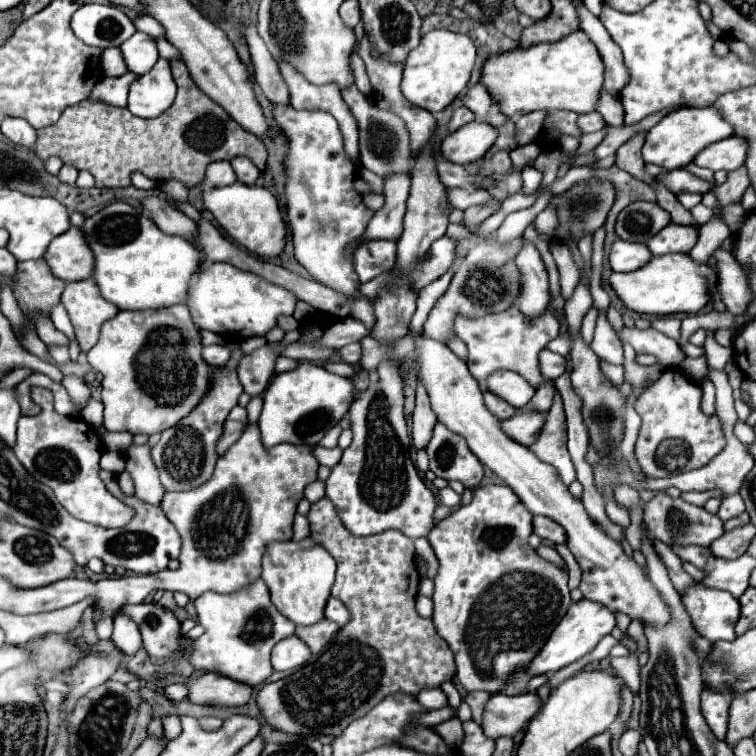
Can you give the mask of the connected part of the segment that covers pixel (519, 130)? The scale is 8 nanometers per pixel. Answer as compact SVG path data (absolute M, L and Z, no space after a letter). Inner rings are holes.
M536 111L536 113L516 117L516 145L522 147L528 143L534 143L536 135L542 133L544 117L546 117L544 111Z

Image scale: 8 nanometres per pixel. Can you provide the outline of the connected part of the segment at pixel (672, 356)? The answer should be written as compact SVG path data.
M622 329L620 333L620 339L622 341L628 341L636 353L650 353L658 359L660 365L664 367L678 367L686 355L682 353L682 349L678 347L678 343L666 335L662 335L660 331L656 329L646 329L646 331L640 331L640 329Z

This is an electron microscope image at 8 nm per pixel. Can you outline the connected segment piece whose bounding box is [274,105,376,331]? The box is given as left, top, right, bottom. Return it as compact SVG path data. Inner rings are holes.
M274 105L274 119L282 125L286 137L290 139L290 153L284 165L294 255L316 281L344 293L348 297L350 319L364 323L372 331L376 325L374 305L358 291L360 281L356 279L356 271L352 267L352 251L344 253L344 247L350 241L362 237L372 211L364 207L360 193L352 187L356 171L344 153L338 123L324 111L296 111L290 105Z

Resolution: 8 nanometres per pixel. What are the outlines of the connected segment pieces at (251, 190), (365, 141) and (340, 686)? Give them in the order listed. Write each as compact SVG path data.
M236 181L228 187L218 187L218 189L206 191L204 193L204 205L216 217L216 221L222 225L222 229L236 243L246 247L252 255L258 255L262 259L274 259L284 251L288 225L282 219L276 197L268 189L256 187L256 185L248 187L240 181Z
M350 87L342 93L346 105L350 107L352 117L358 123L360 133L360 163L362 167L370 169L372 173L380 177L388 177L394 173L410 173L412 167L412 149L410 149L410 133L406 129L404 119L400 119L396 113L380 109L372 105L356 87Z
M326 497L312 503L306 517L310 521L314 541L320 543L336 559L338 571L332 587L332 597L340 599L348 607L350 621L338 629L334 641L316 661L300 667L286 679L266 683L256 693L256 701L262 711L262 717L274 729L304 735L324 733L336 737L344 731L344 727L348 727L350 721L364 717L384 697L398 691L418 695L422 689L440 687L444 681L450 681L456 675L456 667L452 661L452 651L448 643L436 633L432 619L424 619L416 613L416 593L420 575L416 571L414 561L414 539L406 537L398 529L388 529L370 537L356 537L344 527L334 503Z

